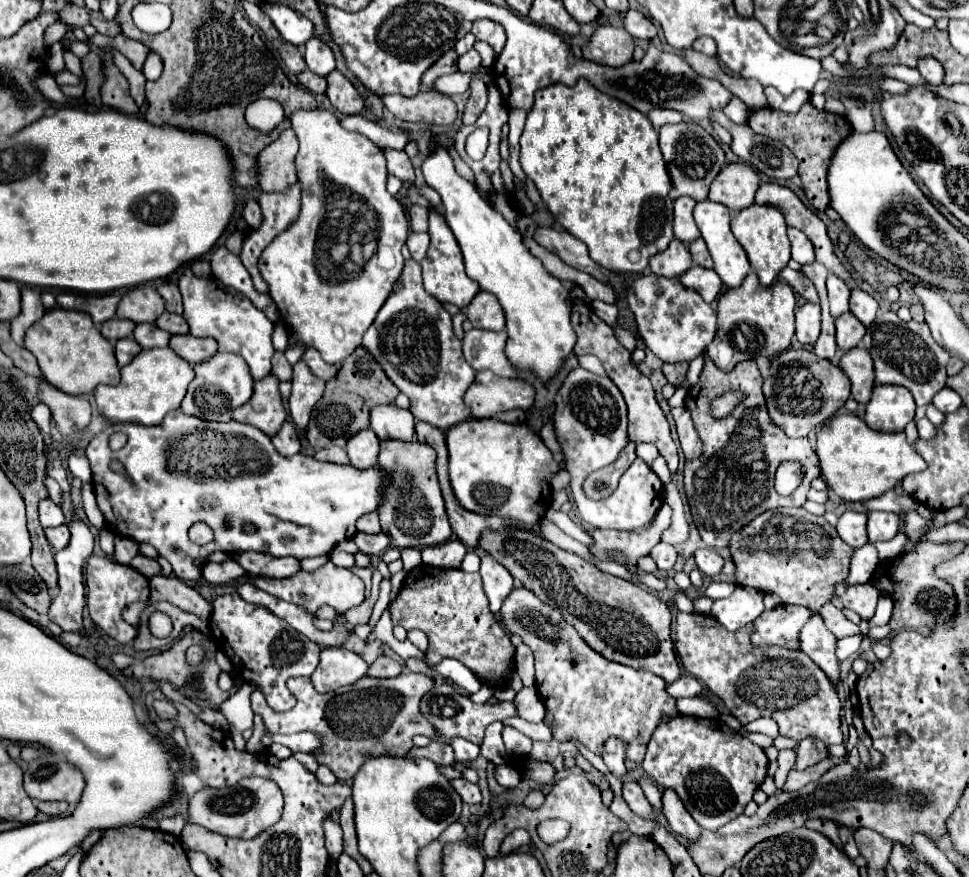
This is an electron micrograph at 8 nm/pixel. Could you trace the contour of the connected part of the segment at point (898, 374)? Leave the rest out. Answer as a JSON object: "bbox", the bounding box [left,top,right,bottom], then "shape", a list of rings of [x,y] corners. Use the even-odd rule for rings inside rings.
{"bbox":[862,311,948,407],"shape":[[[886,311],[878,313],[874,323],[868,327],[862,343],[864,349],[872,355],[874,369],[876,369],[876,383],[894,383],[904,385],[908,391],[912,391],[914,401],[918,407],[928,405],[932,397],[946,385],[946,365],[948,365],[948,353],[932,339],[930,329],[926,323],[916,321],[900,321],[896,313]],[[896,337],[916,337],[916,343],[906,343],[896,349]]]}

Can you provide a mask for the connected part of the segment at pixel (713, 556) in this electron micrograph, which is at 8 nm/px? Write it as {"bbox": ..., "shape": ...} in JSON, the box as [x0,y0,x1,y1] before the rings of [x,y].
{"bbox":[694,549,724,577],"shape":[[[698,549],[698,551],[694,553],[694,559],[696,559],[698,569],[700,569],[702,573],[710,575],[710,577],[714,577],[716,573],[720,573],[720,569],[722,569],[722,565],[724,565],[724,559],[722,559],[716,551],[712,551],[712,549]]]}

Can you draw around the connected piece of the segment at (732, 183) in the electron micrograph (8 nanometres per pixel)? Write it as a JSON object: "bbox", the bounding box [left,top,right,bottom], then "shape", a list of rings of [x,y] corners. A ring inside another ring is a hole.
{"bbox":[708,163,758,211],"shape":[[[728,163],[712,181],[708,199],[726,205],[730,211],[742,211],[754,203],[758,175],[744,163]]]}

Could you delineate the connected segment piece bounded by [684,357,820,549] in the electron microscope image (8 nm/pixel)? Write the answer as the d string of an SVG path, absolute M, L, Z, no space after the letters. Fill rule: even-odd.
M706 357L700 381L690 389L684 405L692 415L700 441L704 441L704 453L696 457L696 461L686 461L684 489L702 541L708 547L720 549L728 547L730 535L764 513L764 509L802 507L808 501L810 481L820 475L818 457L808 437L792 439L768 417L766 399L762 395L762 375L754 359L742 361L730 373L724 373ZM728 391L740 391L746 397L728 417L712 417L710 403ZM784 461L798 461L804 467L804 477L790 497L780 497L774 491L774 471Z

